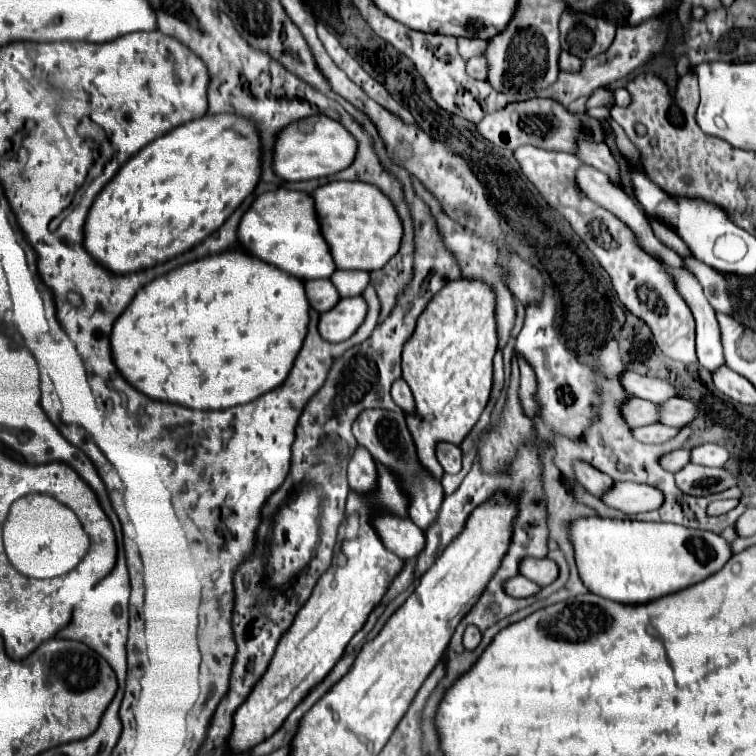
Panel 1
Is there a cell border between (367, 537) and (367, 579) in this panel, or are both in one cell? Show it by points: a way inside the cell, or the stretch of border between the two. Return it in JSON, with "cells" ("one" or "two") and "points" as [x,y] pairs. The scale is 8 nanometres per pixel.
{"cells":"one","points":[[359,578]]}

